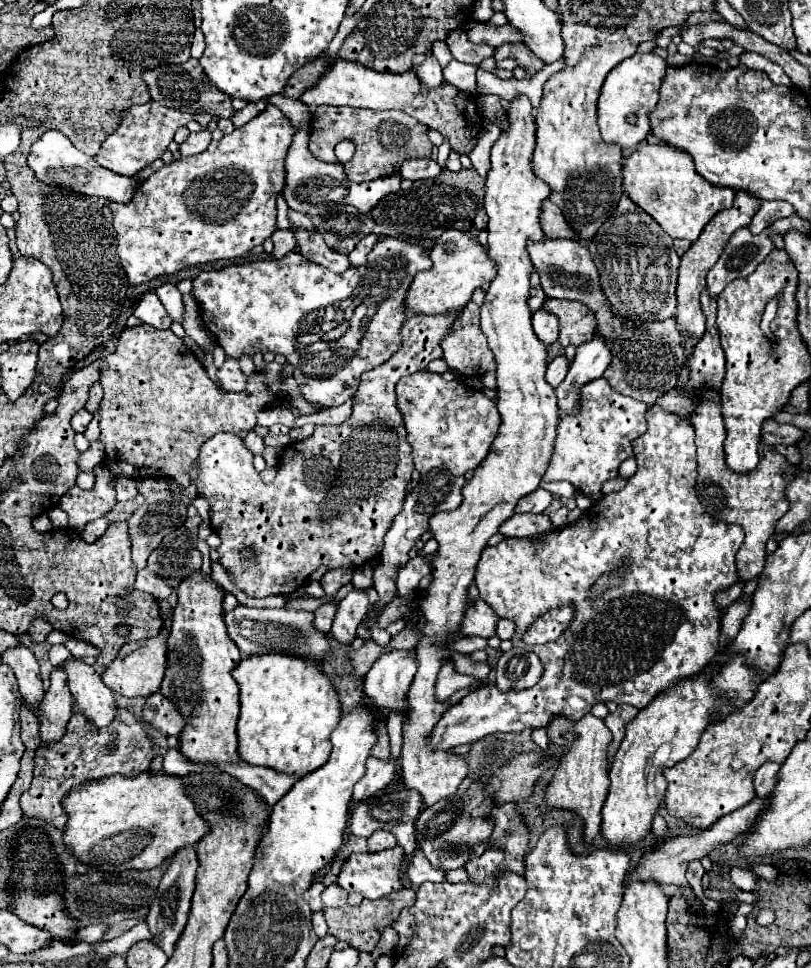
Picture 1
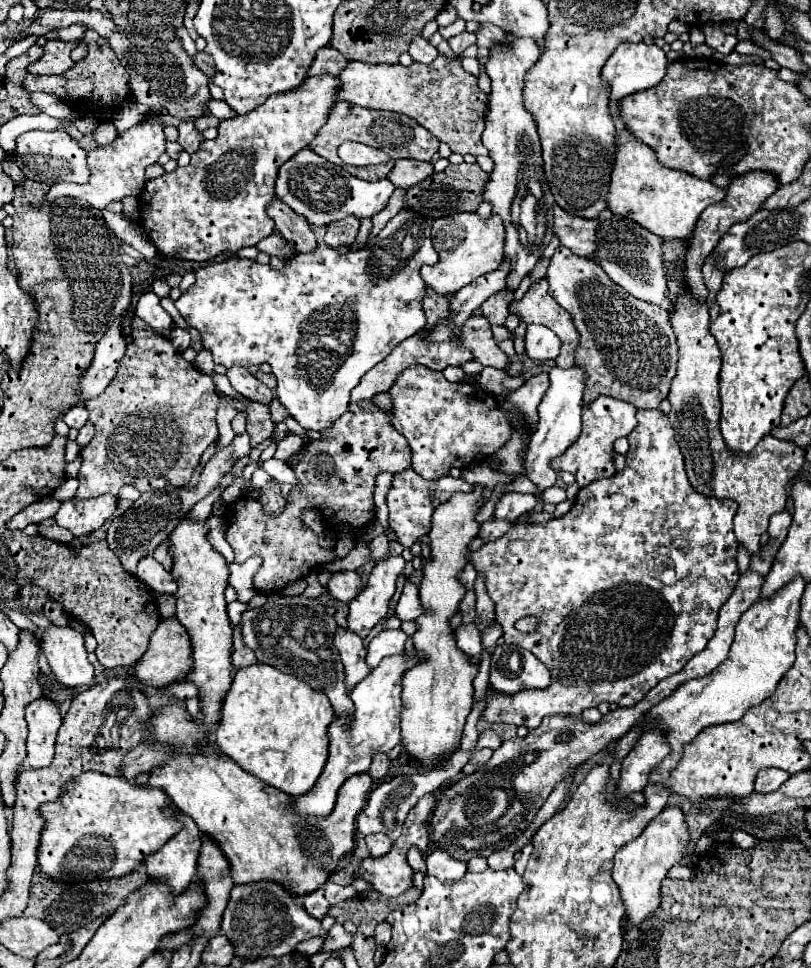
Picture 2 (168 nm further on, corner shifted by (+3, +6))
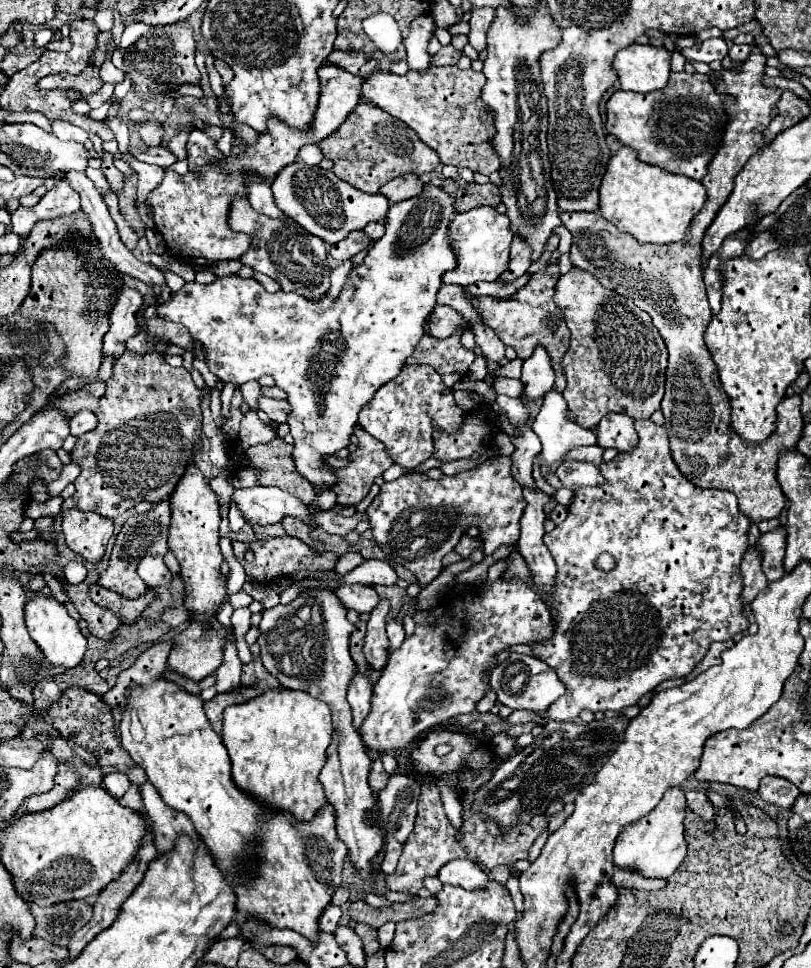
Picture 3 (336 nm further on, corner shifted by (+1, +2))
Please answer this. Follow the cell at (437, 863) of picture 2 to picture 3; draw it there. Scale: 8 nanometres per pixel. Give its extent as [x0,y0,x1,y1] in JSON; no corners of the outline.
[439,859,487,889]

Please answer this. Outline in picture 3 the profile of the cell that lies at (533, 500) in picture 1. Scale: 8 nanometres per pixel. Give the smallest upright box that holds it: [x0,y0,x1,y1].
[367,457,527,585]

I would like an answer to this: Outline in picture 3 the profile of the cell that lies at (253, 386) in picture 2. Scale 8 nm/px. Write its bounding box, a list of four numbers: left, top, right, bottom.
[257,395,289,423]

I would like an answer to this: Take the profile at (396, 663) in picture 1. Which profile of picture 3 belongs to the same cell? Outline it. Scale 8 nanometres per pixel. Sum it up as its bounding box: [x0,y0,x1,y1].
[387,619,405,653]

